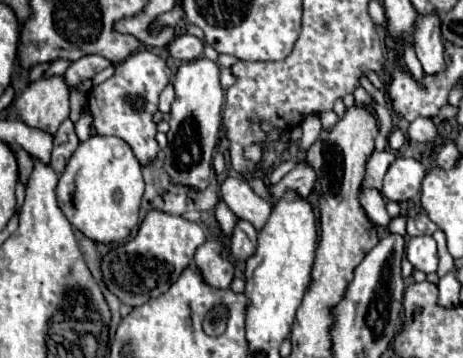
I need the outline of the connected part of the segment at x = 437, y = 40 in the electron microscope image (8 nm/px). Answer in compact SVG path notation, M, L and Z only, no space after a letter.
M419 16L417 30L413 36L417 58L423 66L423 72L435 76L445 72L445 58L443 58L443 42L441 42L441 20L439 16Z

